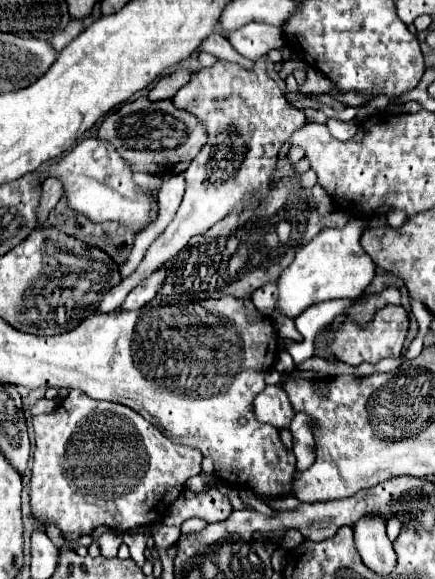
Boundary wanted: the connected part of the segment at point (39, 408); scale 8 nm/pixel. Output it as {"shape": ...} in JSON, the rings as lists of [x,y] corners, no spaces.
{"shape":[[[41,399],[41,401],[31,409],[31,413],[33,413],[33,415],[47,415],[47,413],[53,413],[55,407],[57,407],[57,401]]]}

